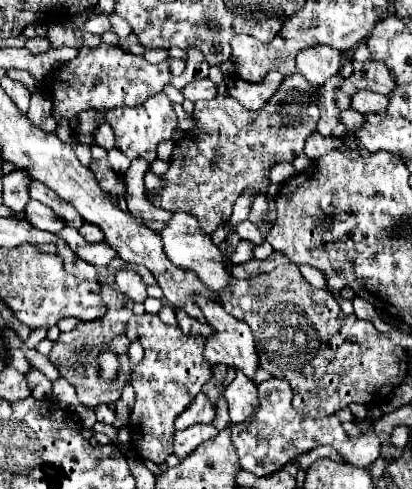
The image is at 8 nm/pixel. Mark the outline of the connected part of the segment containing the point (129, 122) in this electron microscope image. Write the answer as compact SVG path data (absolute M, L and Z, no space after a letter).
M164 92L148 98L142 106L136 108L114 108L106 112L108 124L112 126L114 134L116 134L116 146L122 150L122 154L128 160L136 160L136 158L144 158L146 162L154 162L156 160L156 146L162 140L172 138L172 132L176 130L176 114L172 110L172 102L168 100L168 96Z

